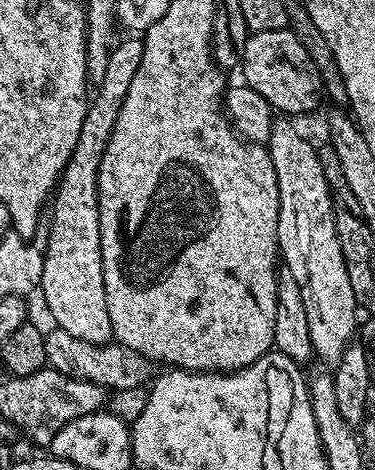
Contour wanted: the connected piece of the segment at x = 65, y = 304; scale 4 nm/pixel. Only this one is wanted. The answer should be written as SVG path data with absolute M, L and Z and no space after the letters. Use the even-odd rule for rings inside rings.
M125 36L110 49L107 56L107 69L103 71L103 80L96 83L87 116L83 120L83 128L79 128L79 140L75 140L75 148L61 173L55 195L51 200L53 219L49 222L49 243L44 243L43 276L39 294L45 297L45 306L53 317L52 325L58 330L75 336L78 340L87 340L87 344L107 344L114 341L111 328L111 316L107 312L107 292L103 284L103 264L101 263L101 229L99 228L99 164L103 164L103 152L107 152L107 140L111 140L111 132L115 128L115 120L119 120L119 108L123 108L123 100L127 96L127 88L131 88L131 80L135 80L135 72L139 72L139 60L143 60L144 41L137 36Z

